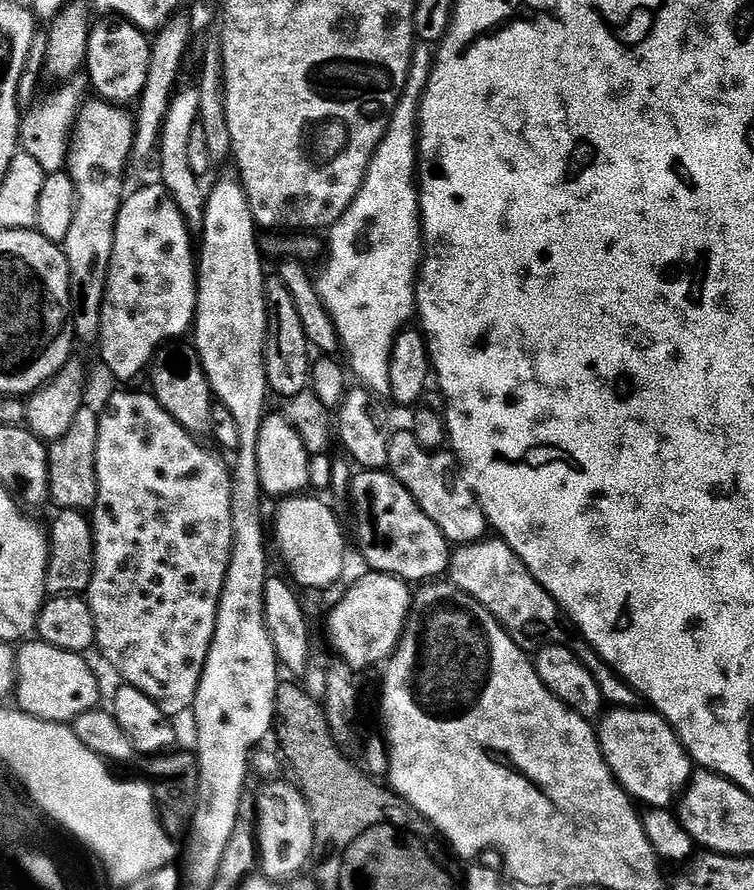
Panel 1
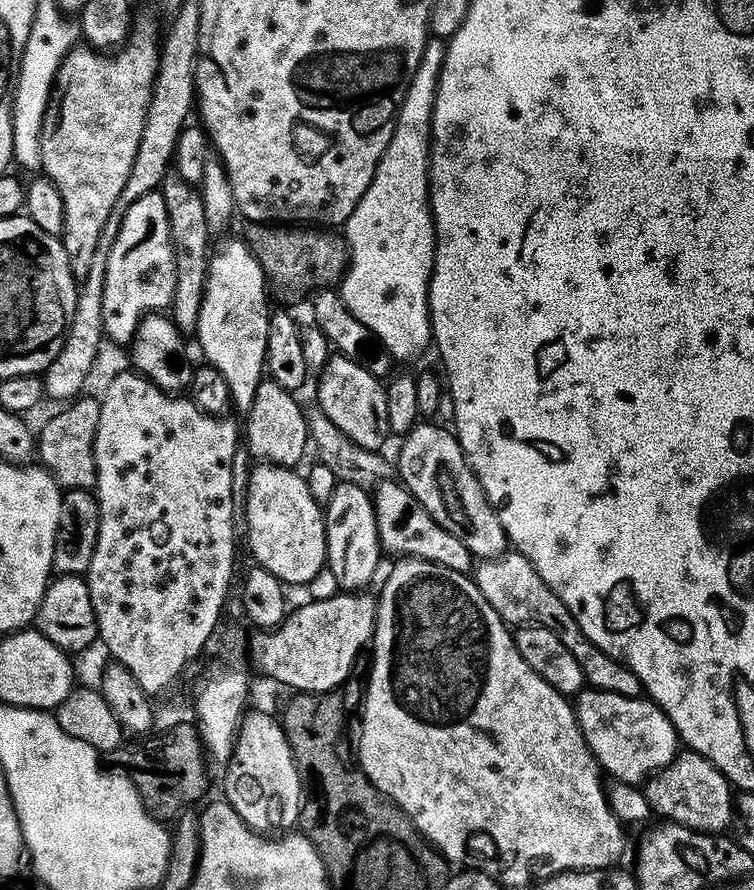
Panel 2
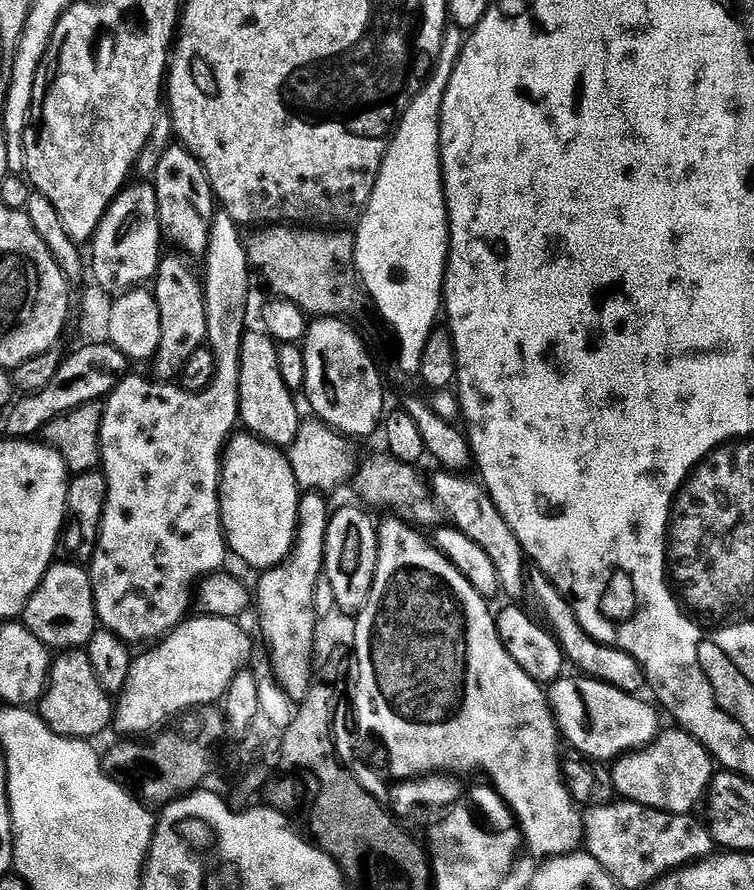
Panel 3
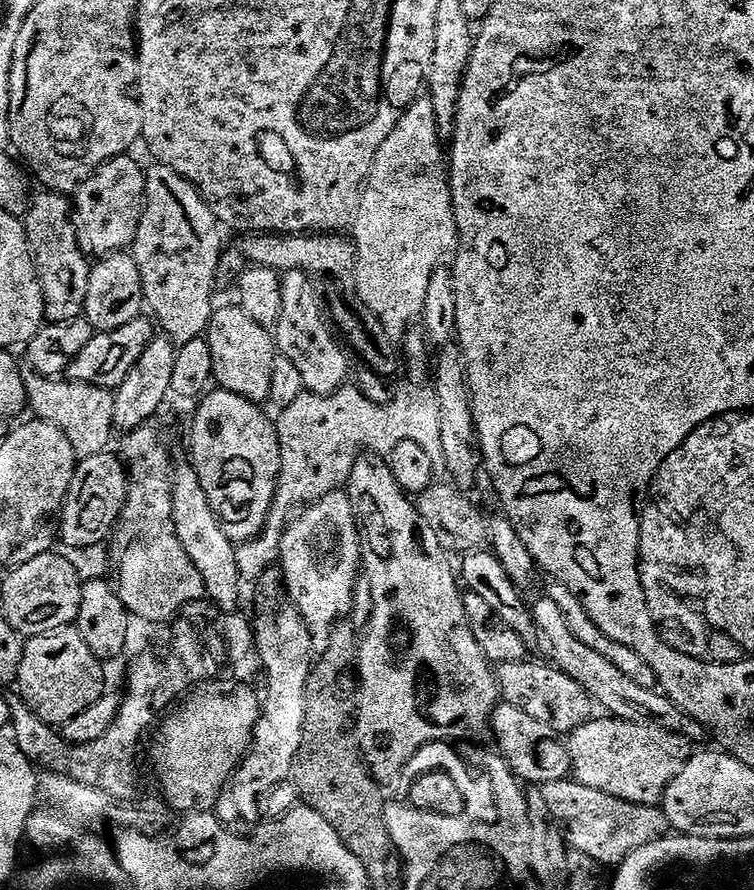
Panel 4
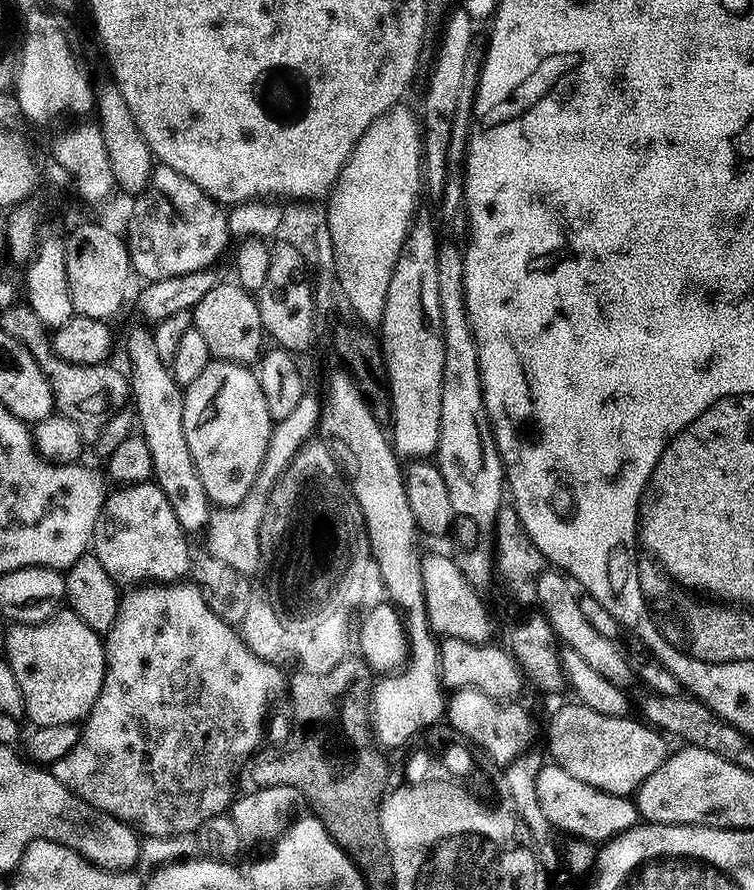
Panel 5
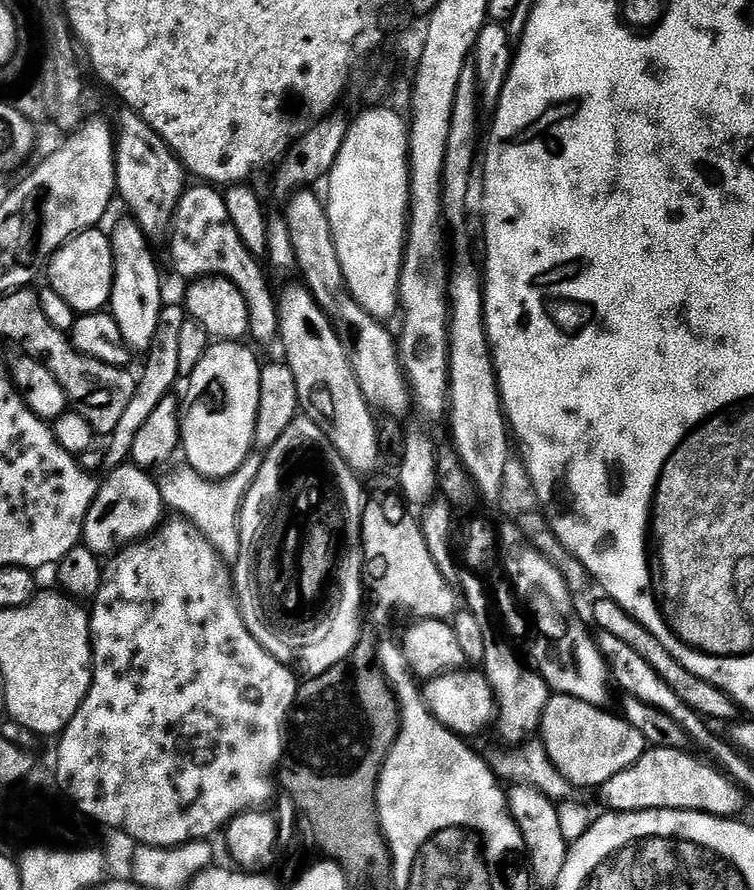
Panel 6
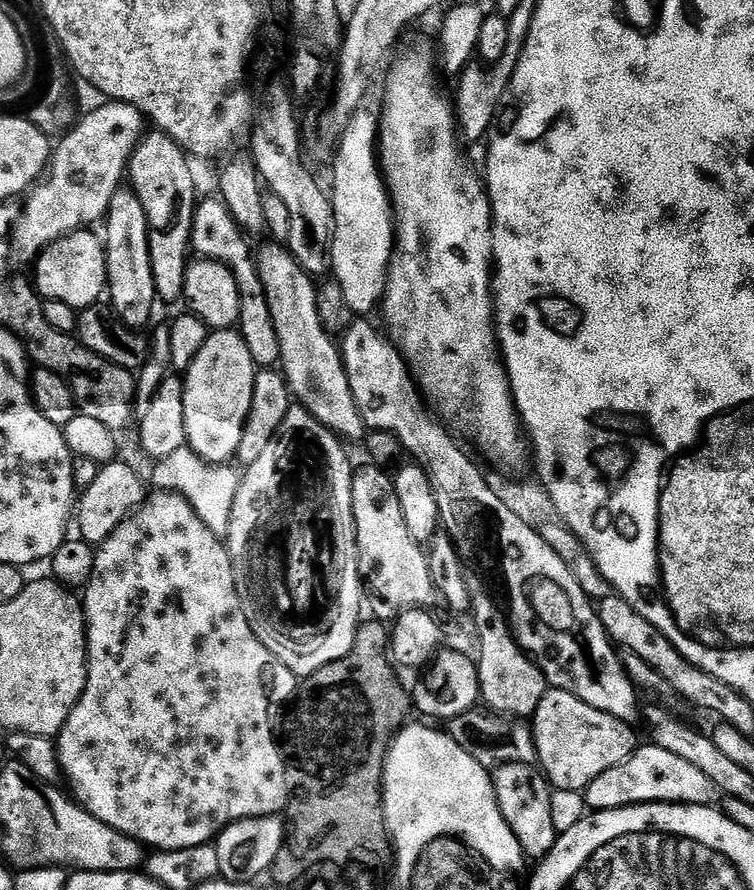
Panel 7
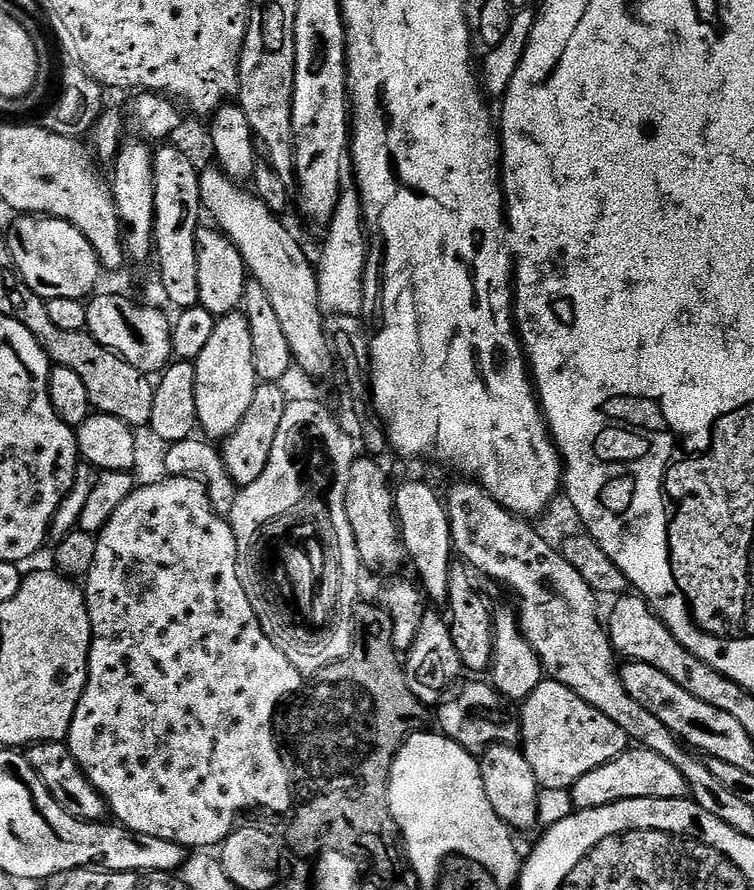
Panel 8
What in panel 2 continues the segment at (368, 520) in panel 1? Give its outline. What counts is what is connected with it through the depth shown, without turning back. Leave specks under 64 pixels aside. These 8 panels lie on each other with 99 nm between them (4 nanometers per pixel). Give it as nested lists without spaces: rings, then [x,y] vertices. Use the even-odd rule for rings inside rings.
[[[385,482],[375,485],[374,501],[380,547],[392,558],[411,558],[425,560],[446,566],[455,572],[471,573],[474,557],[454,536],[442,528],[427,513],[426,509],[412,497],[412,493],[399,482]],[[393,483],[393,484],[392,484]]]

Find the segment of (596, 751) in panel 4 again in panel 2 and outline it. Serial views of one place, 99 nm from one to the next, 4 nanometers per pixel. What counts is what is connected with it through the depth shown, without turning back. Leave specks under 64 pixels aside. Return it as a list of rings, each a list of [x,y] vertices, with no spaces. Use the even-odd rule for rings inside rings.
[[[691,750],[681,751],[670,767],[664,768],[661,772],[656,773],[656,775],[653,776],[651,780],[647,781],[646,784],[646,795],[648,802],[653,810],[653,813],[655,813],[657,817],[660,816],[660,818],[663,818],[665,821],[671,822],[673,824],[681,824],[682,826],[686,826],[695,832],[707,832],[709,834],[724,834],[729,831],[728,827],[730,827],[732,824],[732,816],[734,820],[734,817],[738,812],[737,805],[734,803],[734,796],[732,800],[732,792],[734,793],[734,785],[731,784],[728,779],[720,773],[719,768],[715,768],[714,765],[712,765],[705,756],[700,756],[698,753]]]

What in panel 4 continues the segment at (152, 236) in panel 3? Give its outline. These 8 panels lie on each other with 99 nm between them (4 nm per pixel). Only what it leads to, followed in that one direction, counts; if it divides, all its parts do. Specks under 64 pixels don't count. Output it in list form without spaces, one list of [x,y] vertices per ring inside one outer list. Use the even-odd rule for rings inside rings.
[[[128,154],[116,156],[110,162],[109,168],[100,174],[100,181],[99,178],[85,181],[74,193],[74,203],[70,208],[72,225],[80,247],[93,257],[96,255],[96,258],[103,258],[120,254],[135,245],[138,226],[144,213],[146,172],[143,167],[140,169],[139,162],[131,160],[132,158]]]

